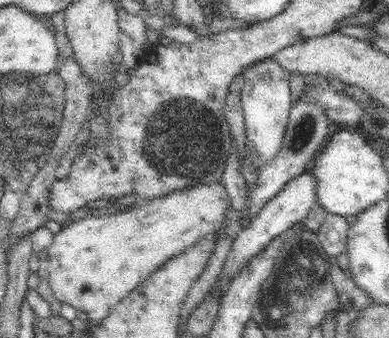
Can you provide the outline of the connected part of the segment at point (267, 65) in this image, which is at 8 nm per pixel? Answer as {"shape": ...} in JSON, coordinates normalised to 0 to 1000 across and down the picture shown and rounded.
{"shape":[[[697,169],[635,195],[625,216],[627,249],[614,284],[632,405],[653,420],[674,476],[686,479],[712,450],[740,364],[743,328],[753,317],[746,272],[748,219],[717,198]]]}

